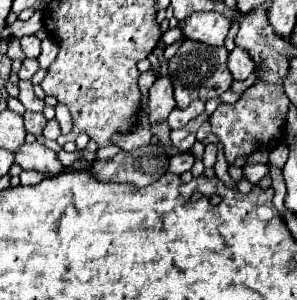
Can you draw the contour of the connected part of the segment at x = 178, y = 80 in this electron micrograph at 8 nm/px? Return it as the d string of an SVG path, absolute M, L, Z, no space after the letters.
M187 39L175 53L175 57L169 59L169 77L173 83L173 91L175 91L175 101L179 109L189 107L191 101L201 99L201 101L209 101L215 97L221 97L221 93L225 93L231 83L233 77L227 69L227 49L225 47L211 47L199 41L191 41Z

